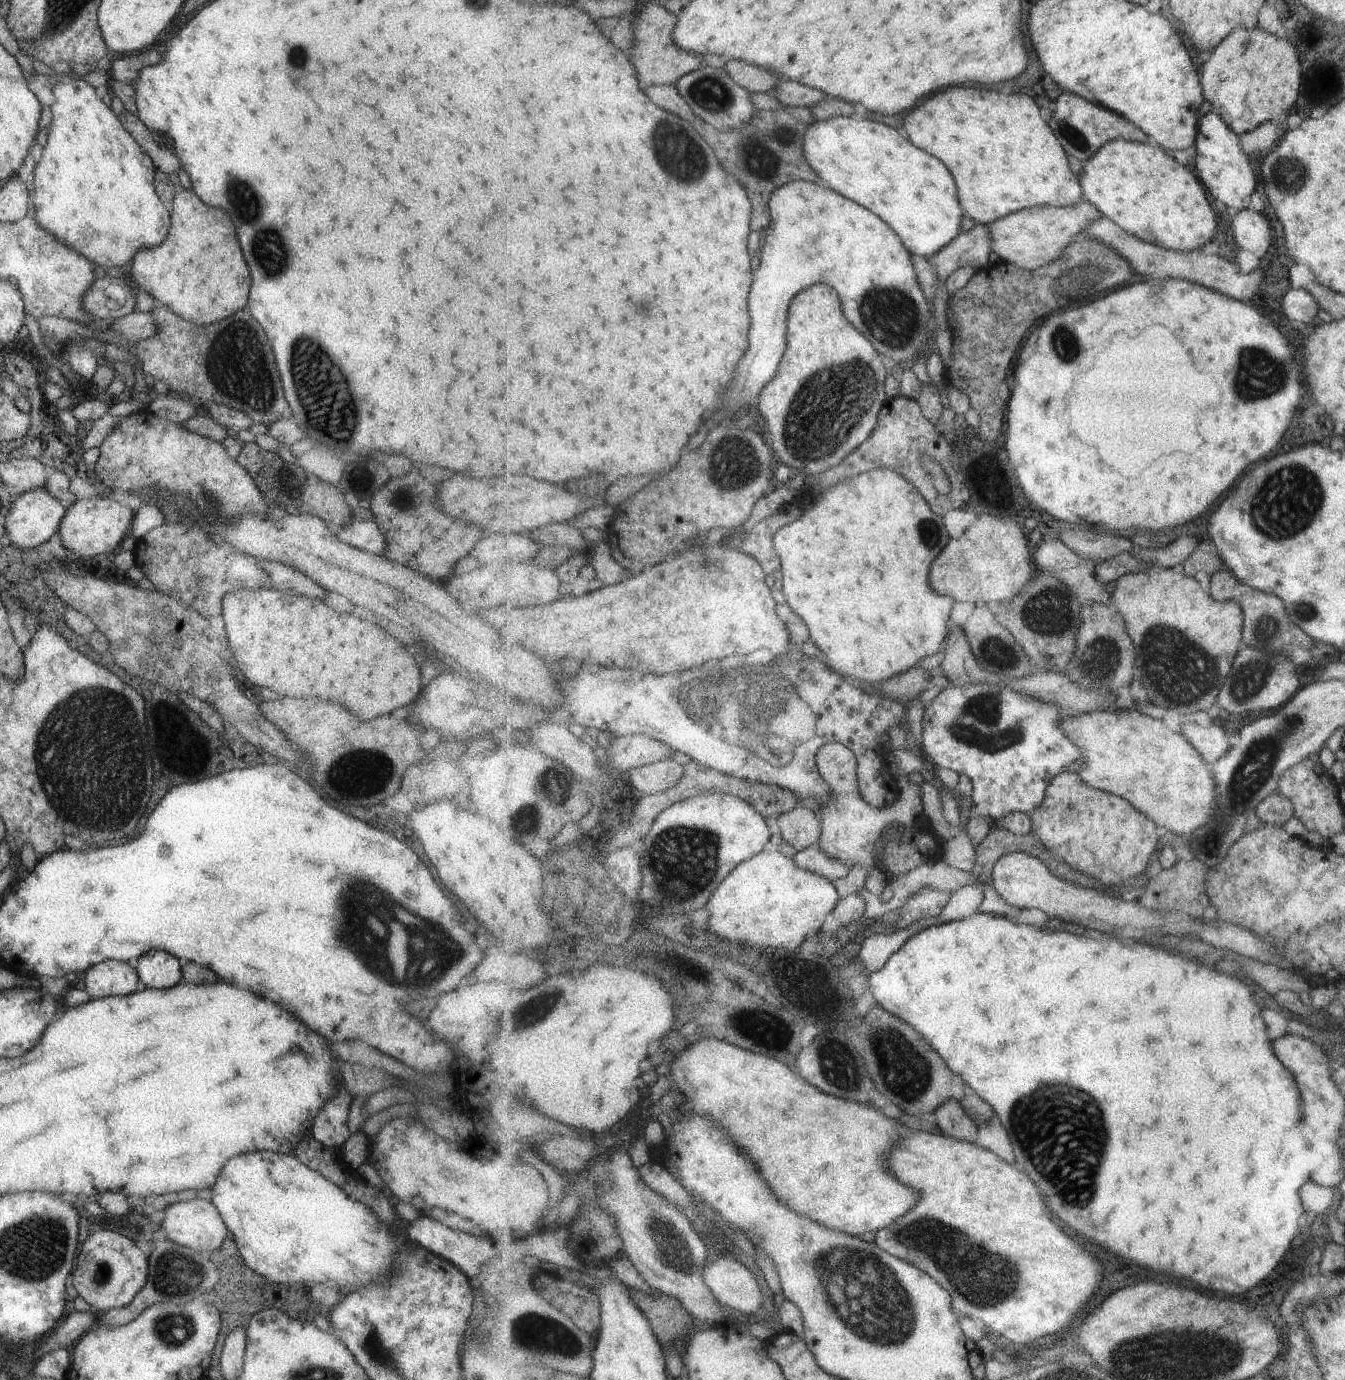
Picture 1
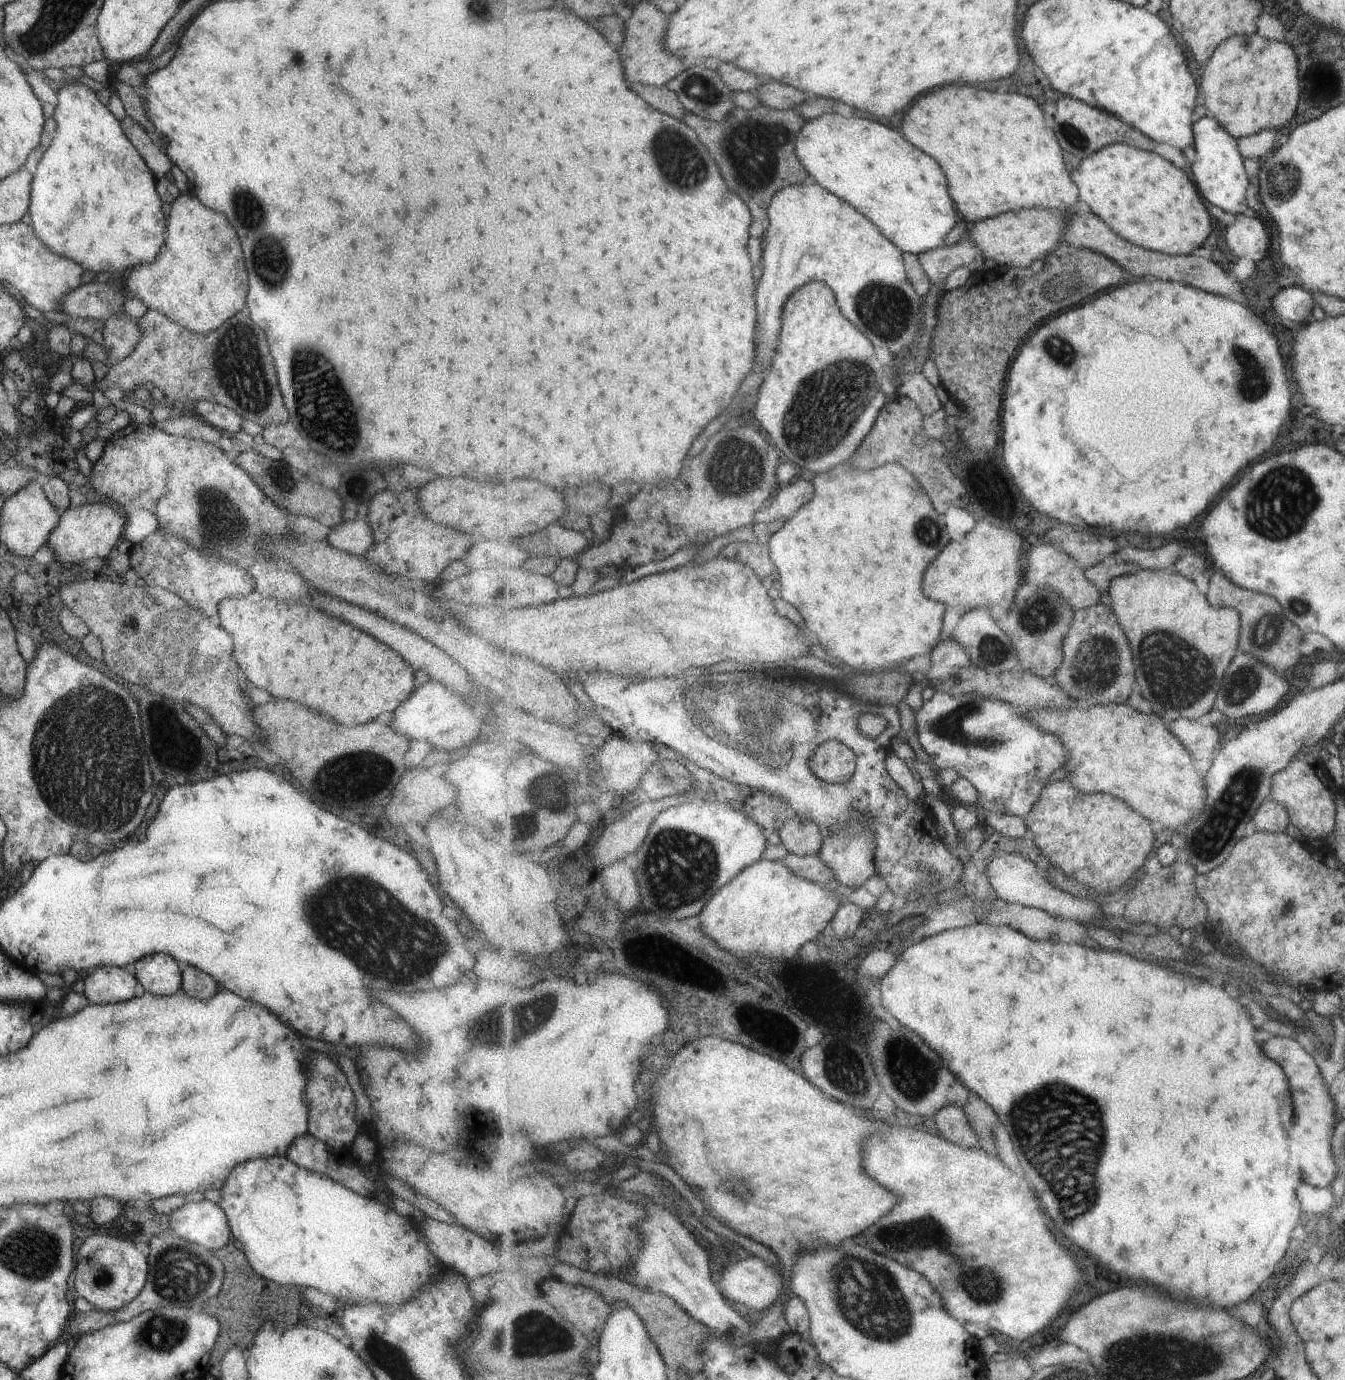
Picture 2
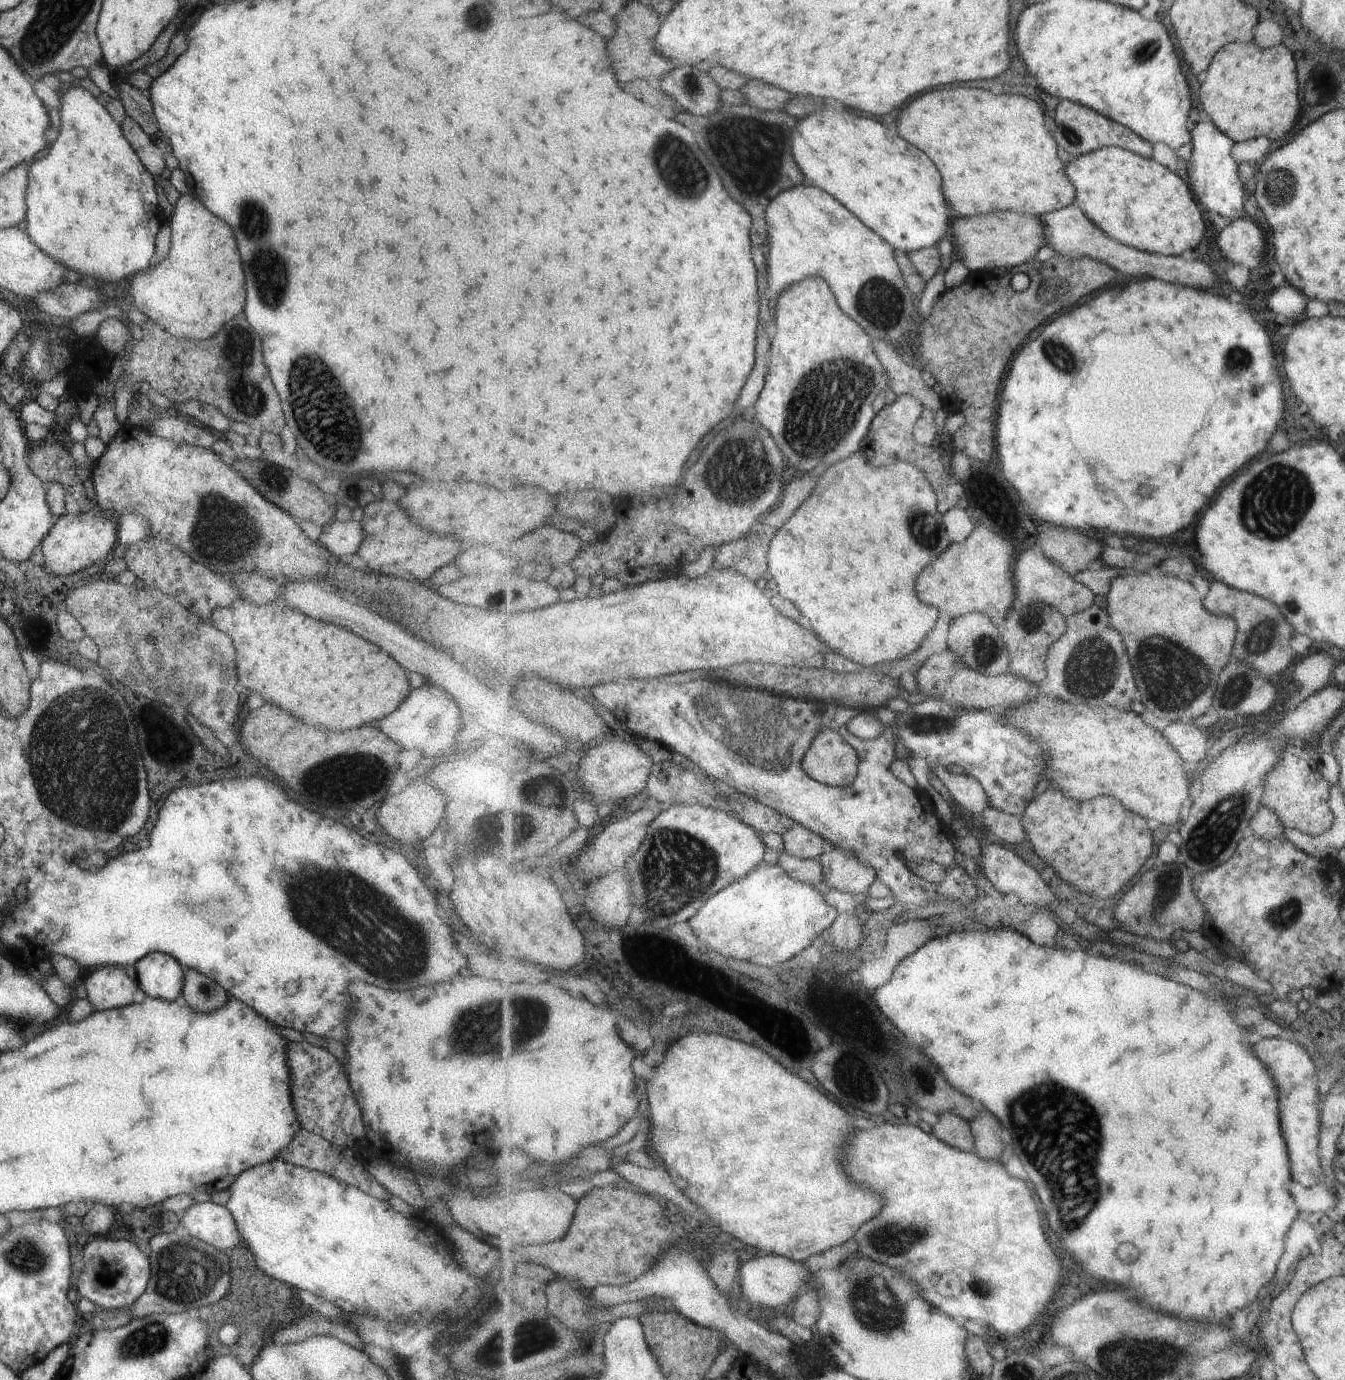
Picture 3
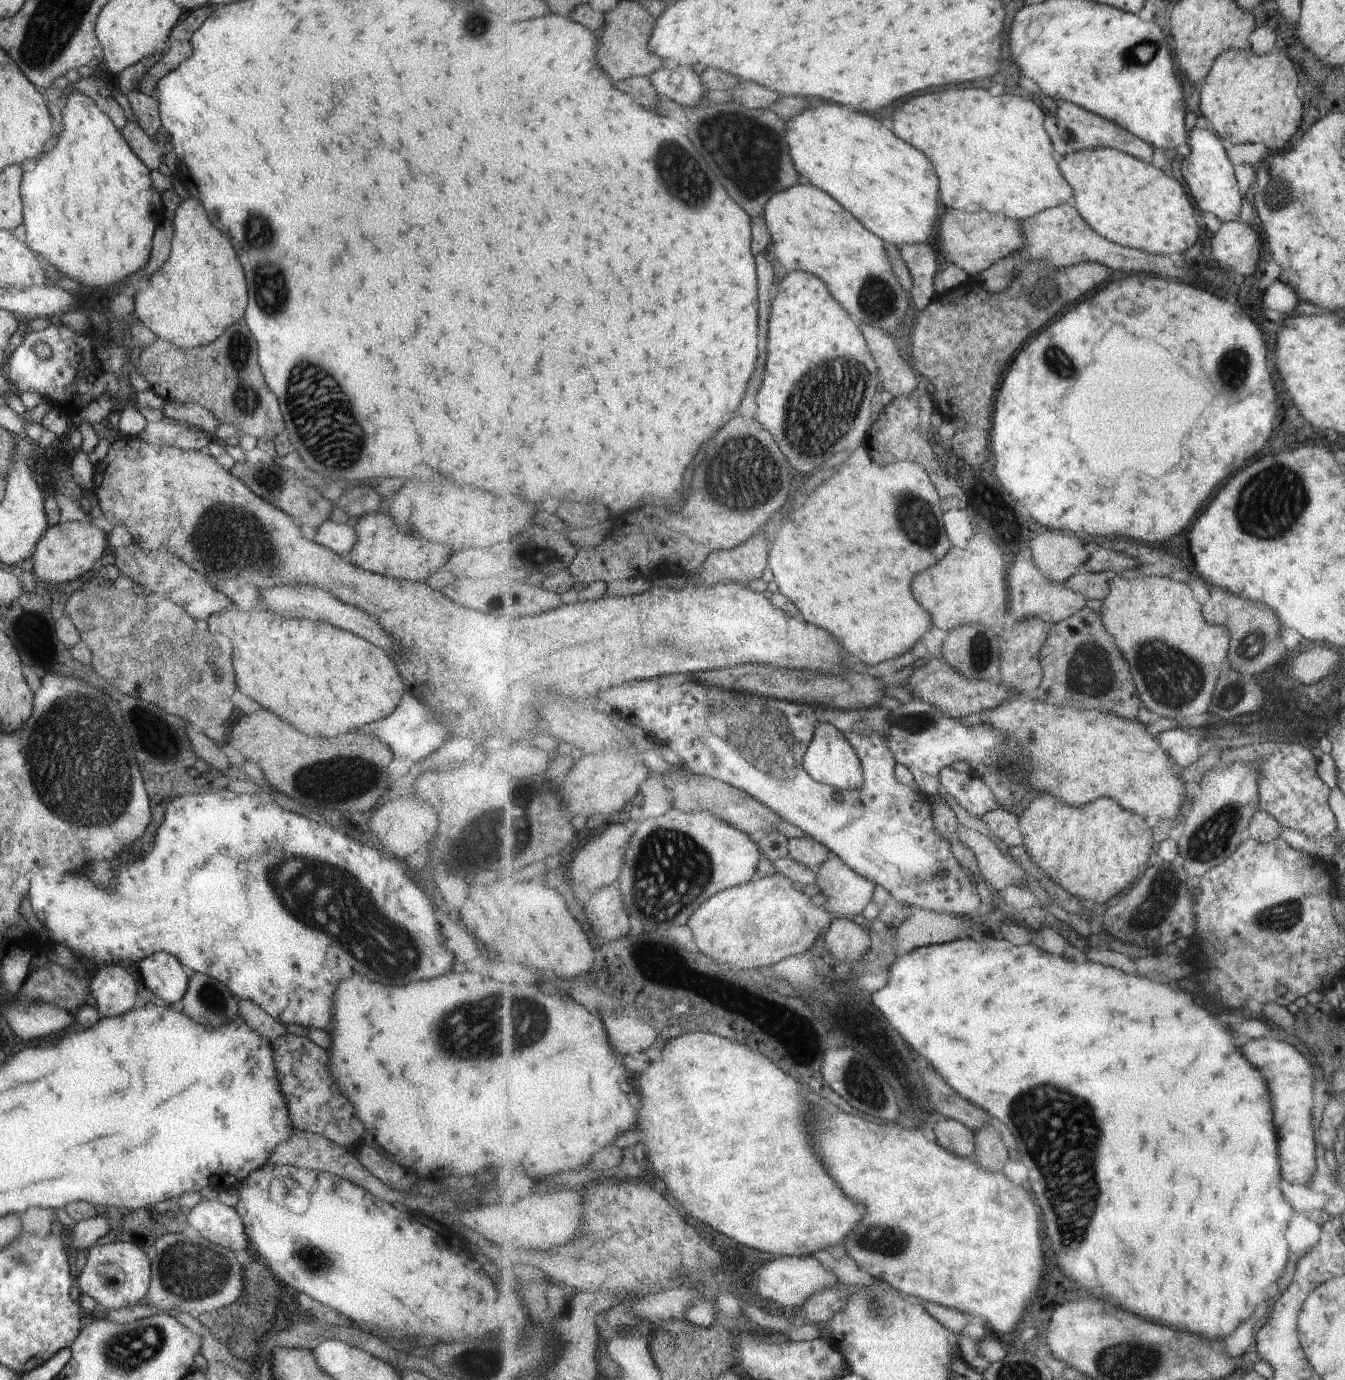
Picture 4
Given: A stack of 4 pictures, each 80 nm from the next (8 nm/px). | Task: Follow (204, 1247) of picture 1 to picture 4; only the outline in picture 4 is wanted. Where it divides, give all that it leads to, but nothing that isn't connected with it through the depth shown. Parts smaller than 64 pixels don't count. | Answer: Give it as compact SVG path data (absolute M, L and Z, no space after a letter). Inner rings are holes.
M203 1198L189 1209L187 1222L209 1242L245 1254L248 1237L244 1233L241 1217L233 1207L217 1199Z

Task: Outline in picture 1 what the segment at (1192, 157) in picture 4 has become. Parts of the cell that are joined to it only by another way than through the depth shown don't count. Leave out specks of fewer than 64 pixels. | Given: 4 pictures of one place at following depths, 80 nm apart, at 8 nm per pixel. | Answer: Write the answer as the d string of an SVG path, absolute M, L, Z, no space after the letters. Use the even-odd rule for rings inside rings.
M1210 113L1200 118L1199 135L1196 142L1196 176L1217 202L1222 202L1228 208L1235 208L1238 212L1249 209L1257 180L1249 165L1251 156L1243 150L1240 136L1221 116Z

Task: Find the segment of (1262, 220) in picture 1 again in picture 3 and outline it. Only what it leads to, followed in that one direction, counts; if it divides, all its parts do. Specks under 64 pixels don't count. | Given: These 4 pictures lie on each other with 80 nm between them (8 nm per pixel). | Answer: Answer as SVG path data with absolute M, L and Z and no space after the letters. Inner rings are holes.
M1252 216L1226 226L1218 235L1218 247L1227 261L1246 266L1249 271L1261 266L1265 256L1265 234Z

